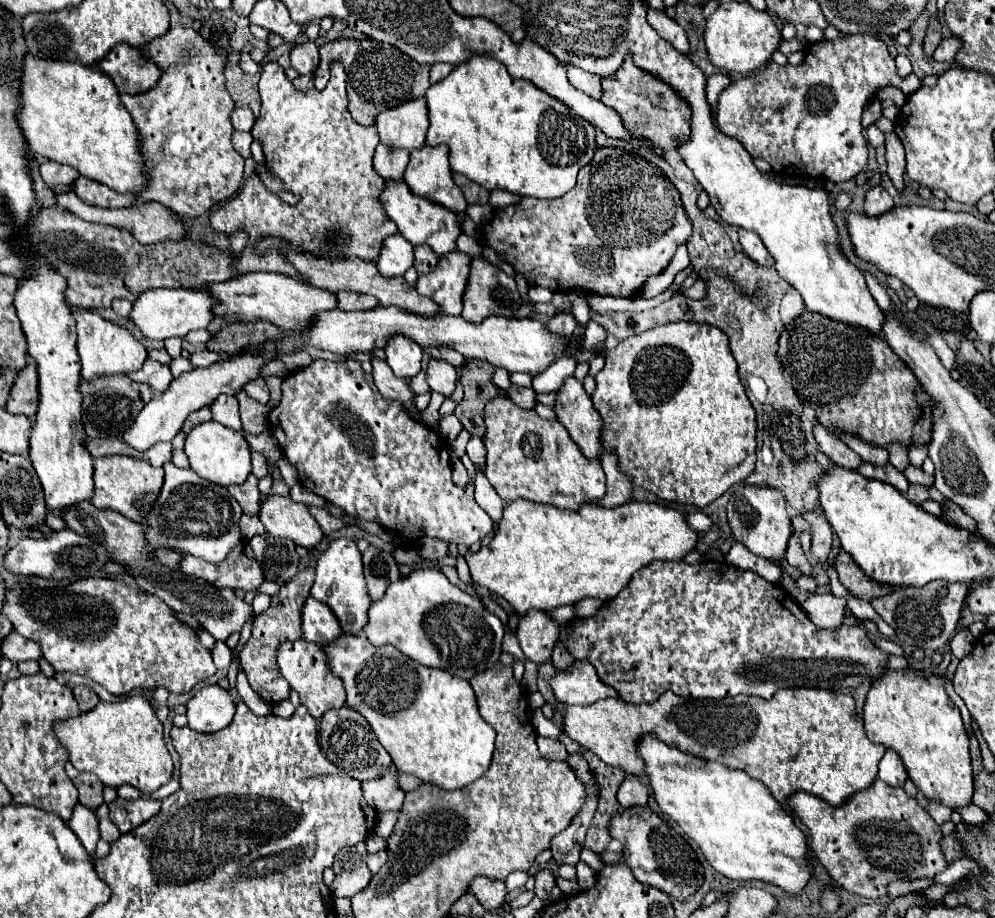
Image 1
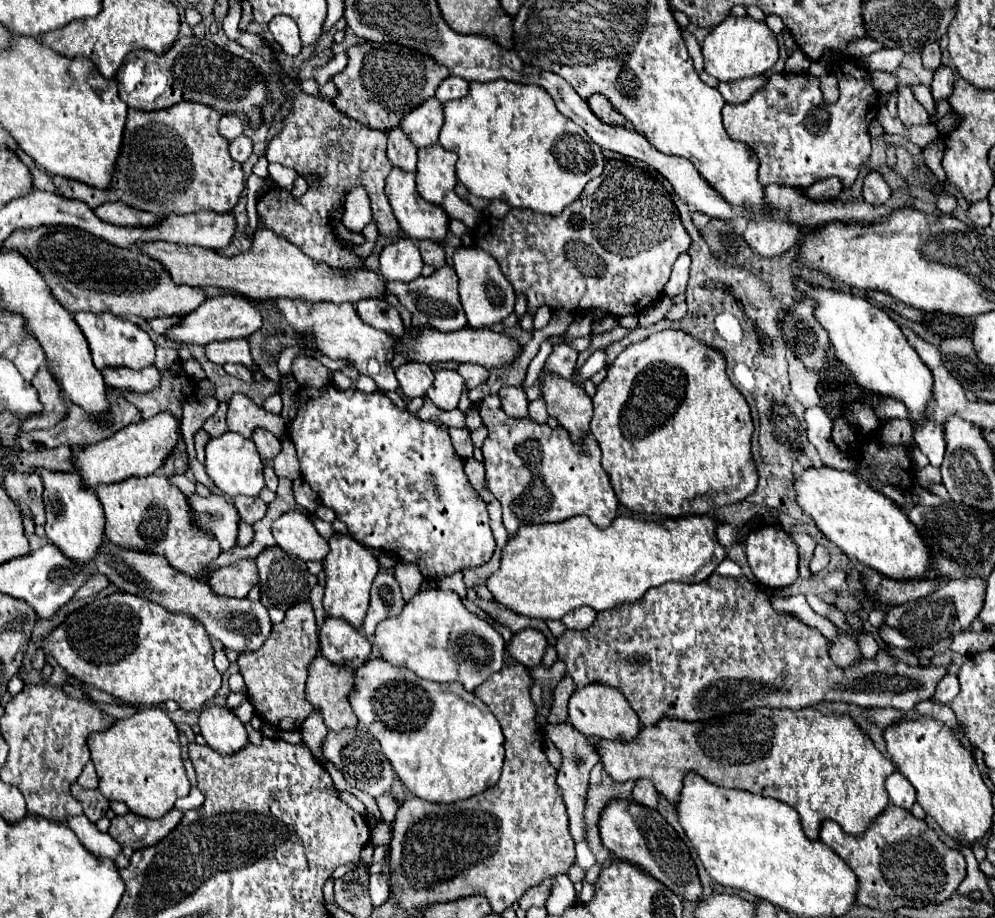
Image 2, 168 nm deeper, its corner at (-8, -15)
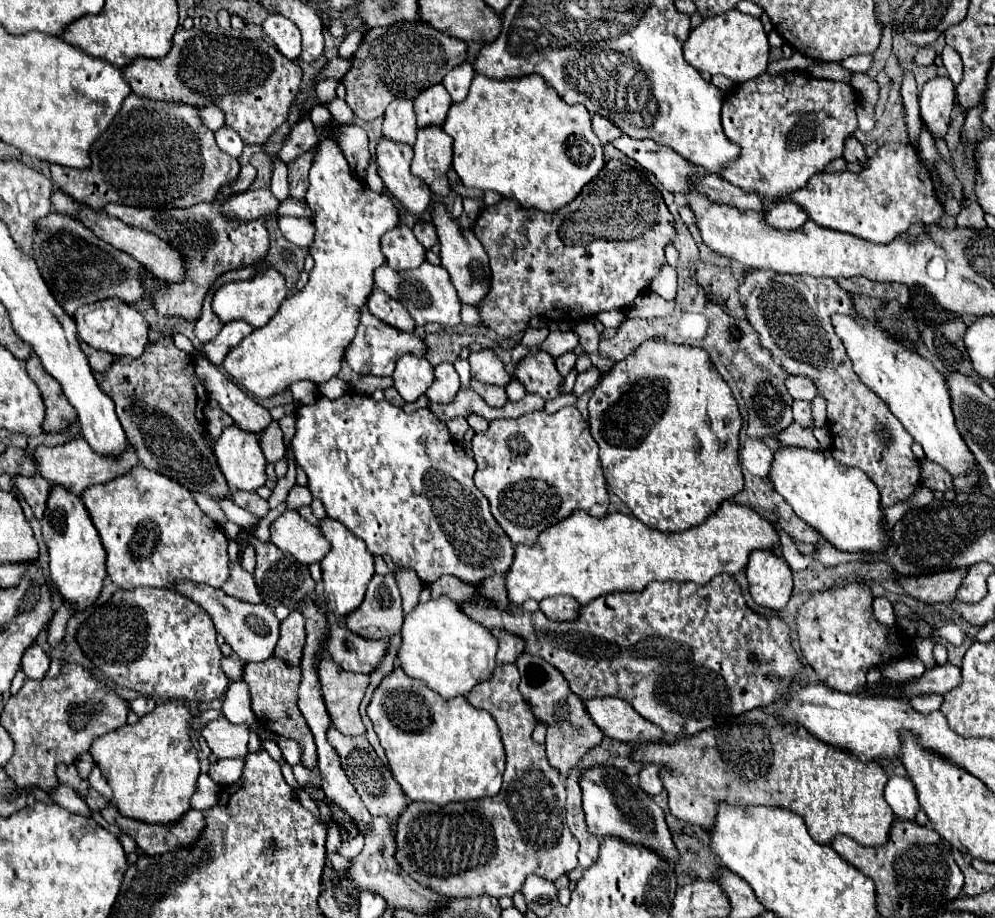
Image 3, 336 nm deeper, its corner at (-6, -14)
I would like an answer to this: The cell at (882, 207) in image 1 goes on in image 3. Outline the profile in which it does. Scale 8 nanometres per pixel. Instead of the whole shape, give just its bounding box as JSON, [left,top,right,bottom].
[844,137,868,167]

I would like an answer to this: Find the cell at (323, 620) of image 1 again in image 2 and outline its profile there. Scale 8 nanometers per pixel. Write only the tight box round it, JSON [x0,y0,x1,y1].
[320,618,372,670]

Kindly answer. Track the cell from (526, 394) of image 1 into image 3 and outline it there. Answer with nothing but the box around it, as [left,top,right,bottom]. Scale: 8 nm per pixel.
[472,379,508,407]

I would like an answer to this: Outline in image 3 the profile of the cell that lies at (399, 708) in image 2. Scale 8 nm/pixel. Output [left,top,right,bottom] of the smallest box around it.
[366,667,506,805]

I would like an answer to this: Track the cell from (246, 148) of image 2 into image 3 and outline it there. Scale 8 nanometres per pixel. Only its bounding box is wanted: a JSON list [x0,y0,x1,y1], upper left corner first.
[214,127,244,159]

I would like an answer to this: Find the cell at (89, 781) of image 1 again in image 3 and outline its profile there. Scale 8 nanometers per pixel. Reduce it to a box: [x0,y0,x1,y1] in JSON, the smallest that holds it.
[56,765,90,797]

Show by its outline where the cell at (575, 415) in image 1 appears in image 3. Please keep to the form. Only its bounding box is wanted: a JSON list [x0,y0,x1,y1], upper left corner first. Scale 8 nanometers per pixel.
[516,351,564,401]

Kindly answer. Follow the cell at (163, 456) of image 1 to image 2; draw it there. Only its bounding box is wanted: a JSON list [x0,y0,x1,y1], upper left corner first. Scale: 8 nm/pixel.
[170,474,196,494]

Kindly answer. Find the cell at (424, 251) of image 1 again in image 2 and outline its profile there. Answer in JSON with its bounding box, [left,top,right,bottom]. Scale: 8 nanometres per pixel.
[418,240,446,270]

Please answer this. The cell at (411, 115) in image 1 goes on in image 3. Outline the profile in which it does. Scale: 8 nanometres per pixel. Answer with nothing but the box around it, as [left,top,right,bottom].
[414,83,452,129]

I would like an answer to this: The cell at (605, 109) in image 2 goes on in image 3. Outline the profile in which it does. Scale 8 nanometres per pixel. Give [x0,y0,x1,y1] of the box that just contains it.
[592,115,622,143]

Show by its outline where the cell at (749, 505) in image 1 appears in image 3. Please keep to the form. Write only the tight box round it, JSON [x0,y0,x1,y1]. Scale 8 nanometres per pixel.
[746,549,792,609]

